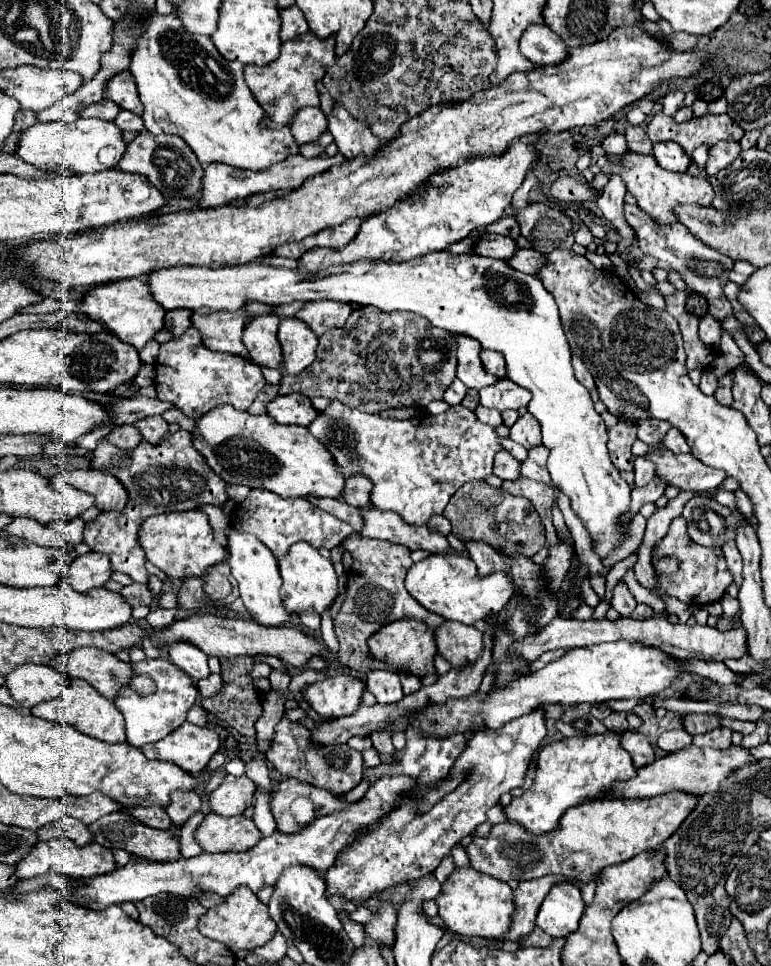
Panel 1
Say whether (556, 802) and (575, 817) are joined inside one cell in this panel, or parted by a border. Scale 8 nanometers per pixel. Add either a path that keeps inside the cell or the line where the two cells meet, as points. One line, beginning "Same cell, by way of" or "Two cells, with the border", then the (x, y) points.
Two cells, with the border (530, 832), (535, 835), (554, 832), (555, 829), (559, 828), (562, 816), (570, 808), (578, 806), (578, 804), (585, 804), (592, 800), (607, 797)

